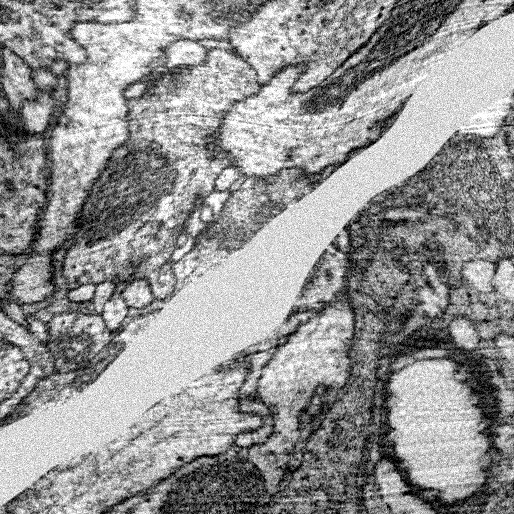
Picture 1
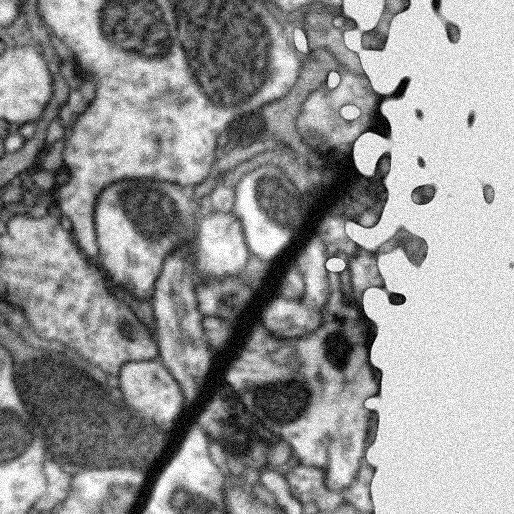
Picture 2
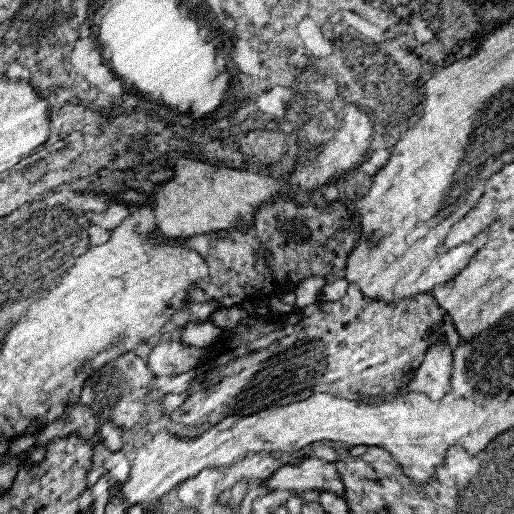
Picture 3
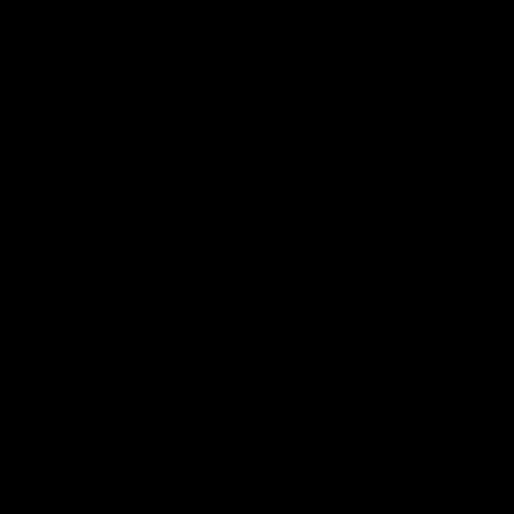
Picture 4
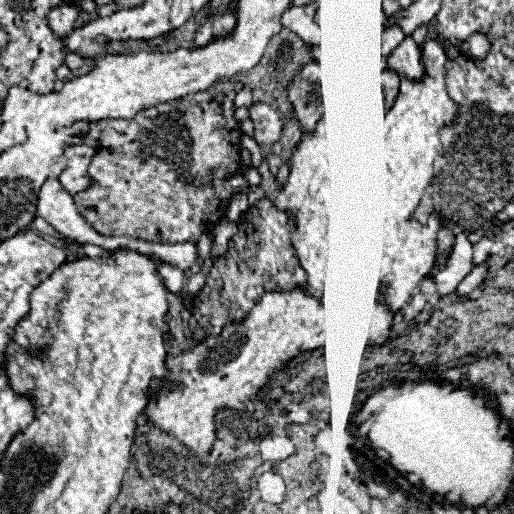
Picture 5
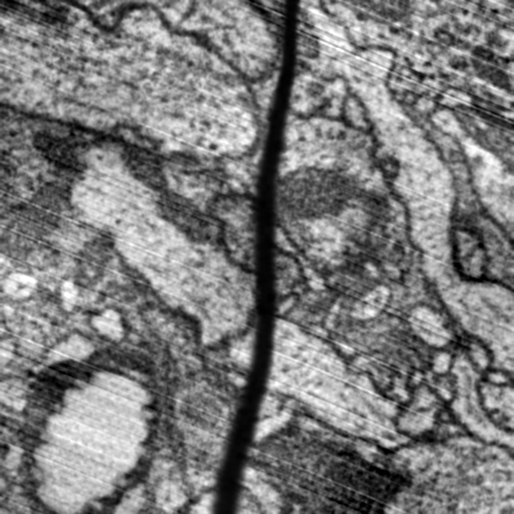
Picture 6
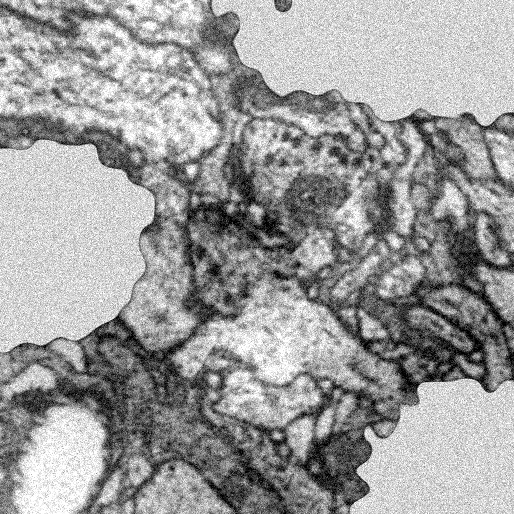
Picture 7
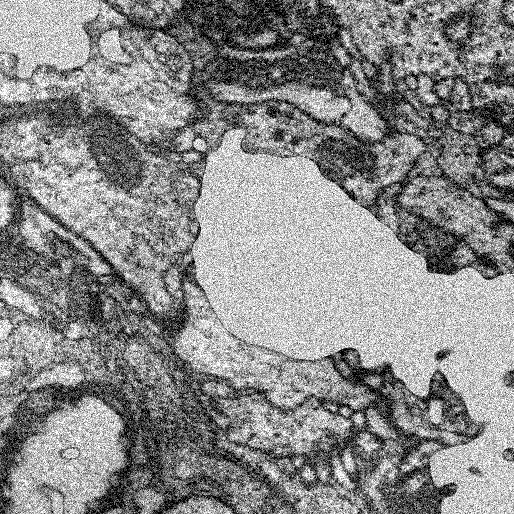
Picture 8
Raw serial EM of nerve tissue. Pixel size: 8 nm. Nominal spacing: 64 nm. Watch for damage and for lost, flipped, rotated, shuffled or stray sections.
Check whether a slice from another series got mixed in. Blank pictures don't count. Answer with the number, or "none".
2

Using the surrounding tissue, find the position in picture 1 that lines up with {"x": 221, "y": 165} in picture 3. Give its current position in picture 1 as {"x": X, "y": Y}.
{"x": 359, "y": 336}

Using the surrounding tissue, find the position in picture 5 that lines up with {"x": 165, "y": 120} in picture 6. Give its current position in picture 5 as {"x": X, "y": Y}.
{"x": 118, "y": 359}

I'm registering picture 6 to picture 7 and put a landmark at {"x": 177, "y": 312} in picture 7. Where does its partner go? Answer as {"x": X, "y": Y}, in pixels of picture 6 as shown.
{"x": 214, "y": 293}

